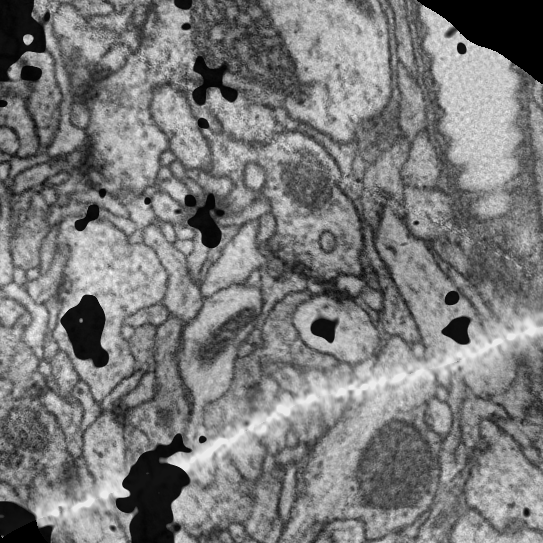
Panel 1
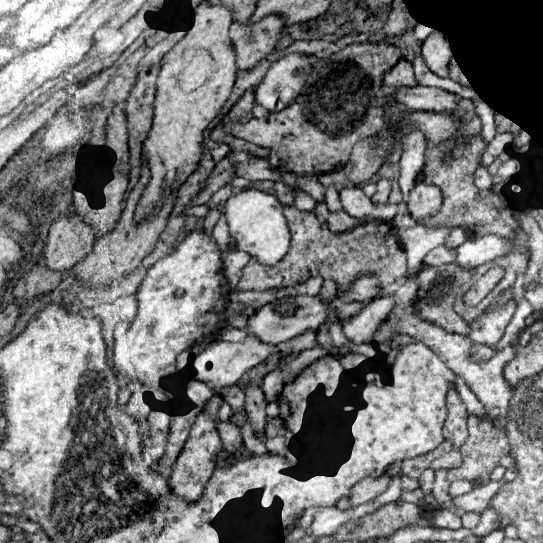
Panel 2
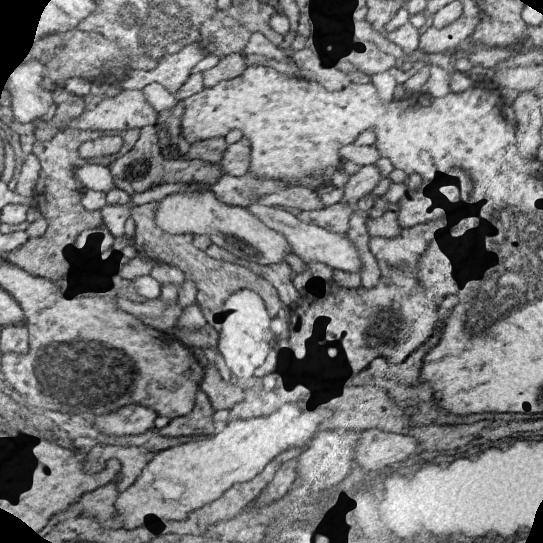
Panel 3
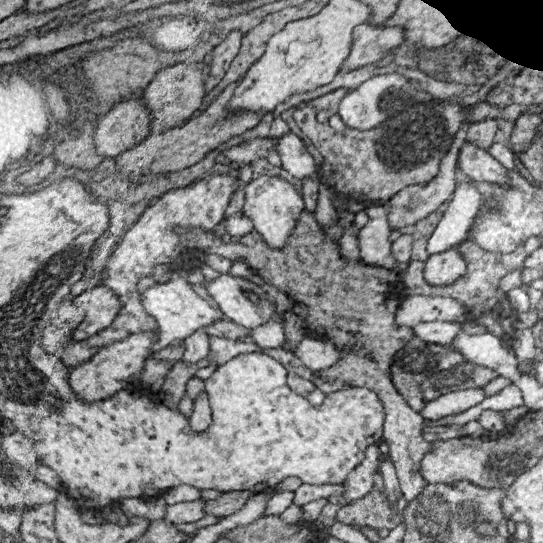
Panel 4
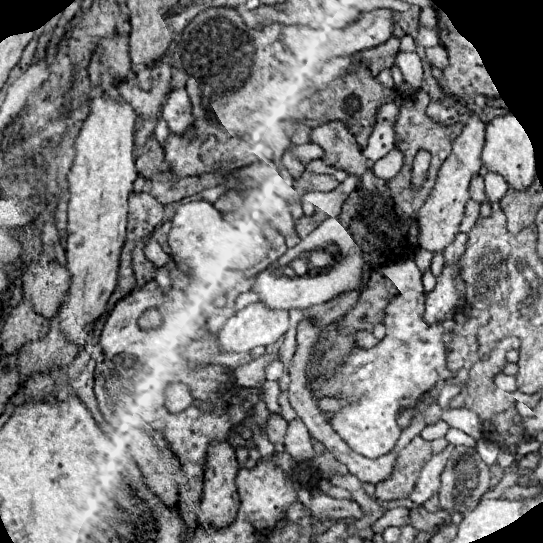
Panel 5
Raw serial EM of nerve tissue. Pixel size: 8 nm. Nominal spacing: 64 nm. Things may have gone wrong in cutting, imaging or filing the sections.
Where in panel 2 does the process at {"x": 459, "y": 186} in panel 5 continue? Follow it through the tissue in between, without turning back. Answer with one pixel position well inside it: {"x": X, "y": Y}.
{"x": 489, "y": 328}

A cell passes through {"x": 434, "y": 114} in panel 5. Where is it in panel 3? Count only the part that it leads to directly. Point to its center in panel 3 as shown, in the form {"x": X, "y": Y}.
{"x": 26, "y": 186}

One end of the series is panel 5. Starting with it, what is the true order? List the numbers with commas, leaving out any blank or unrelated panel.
5, 1, 3, 2, 4

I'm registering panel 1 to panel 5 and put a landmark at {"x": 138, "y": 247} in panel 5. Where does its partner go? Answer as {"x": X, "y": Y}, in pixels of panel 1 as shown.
{"x": 380, "y": 288}

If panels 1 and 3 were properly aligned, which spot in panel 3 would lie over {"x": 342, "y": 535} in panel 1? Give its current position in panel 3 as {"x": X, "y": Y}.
{"x": 16, "y": 324}

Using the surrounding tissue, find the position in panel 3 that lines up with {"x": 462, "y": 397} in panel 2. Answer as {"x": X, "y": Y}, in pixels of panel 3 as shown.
{"x": 204, "y": 79}

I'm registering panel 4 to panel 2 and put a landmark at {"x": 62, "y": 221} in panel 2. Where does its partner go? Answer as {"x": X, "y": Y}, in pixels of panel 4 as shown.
{"x": 122, "y": 114}

